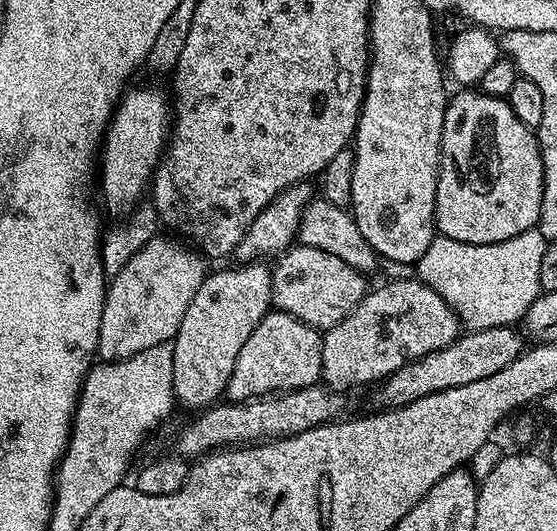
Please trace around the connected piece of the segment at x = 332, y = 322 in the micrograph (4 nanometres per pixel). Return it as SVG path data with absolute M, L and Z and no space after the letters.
M295 244L275 262L278 263L272 266L273 309L296 316L296 320L319 332L340 324L340 320L347 318L368 292L367 275L352 268L352 264L344 264L344 260L340 260L340 256L332 256L332 252L320 252L320 248Z

